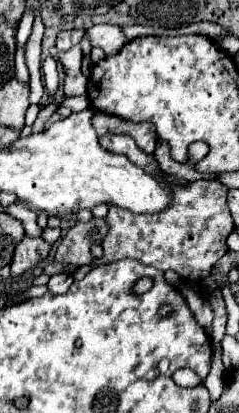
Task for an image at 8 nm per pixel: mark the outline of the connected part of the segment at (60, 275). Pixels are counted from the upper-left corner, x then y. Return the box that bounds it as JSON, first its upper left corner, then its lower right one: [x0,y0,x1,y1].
[47,272,73,294]

